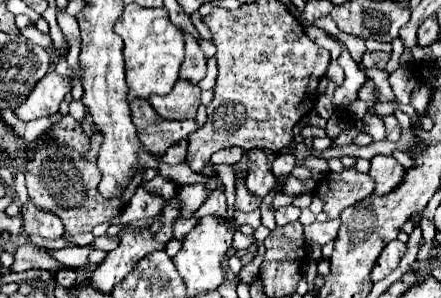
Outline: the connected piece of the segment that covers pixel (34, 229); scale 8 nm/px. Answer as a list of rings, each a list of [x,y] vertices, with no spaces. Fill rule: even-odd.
[[[29,203],[21,207],[21,217],[27,235],[39,235],[45,239],[57,239],[63,235],[63,223],[57,215],[51,215],[51,211],[43,211]]]

